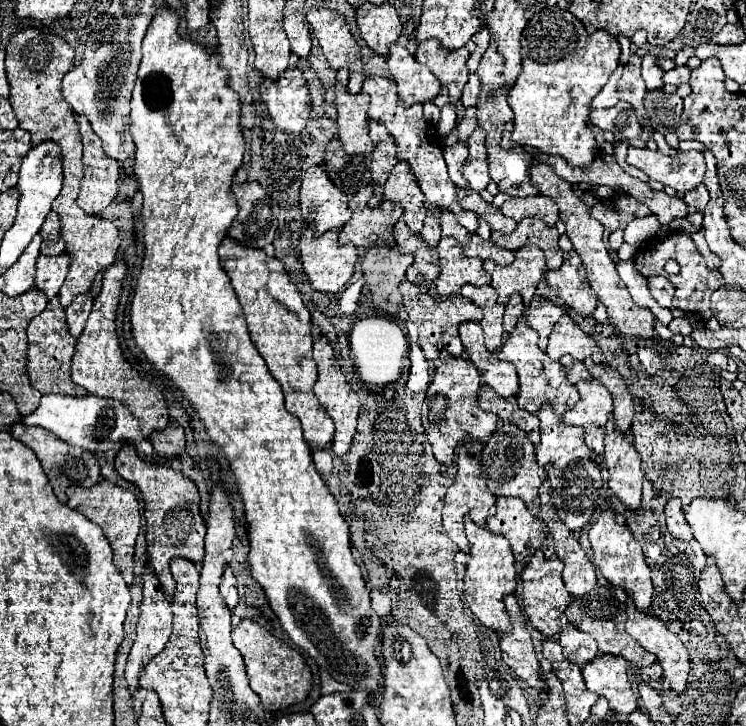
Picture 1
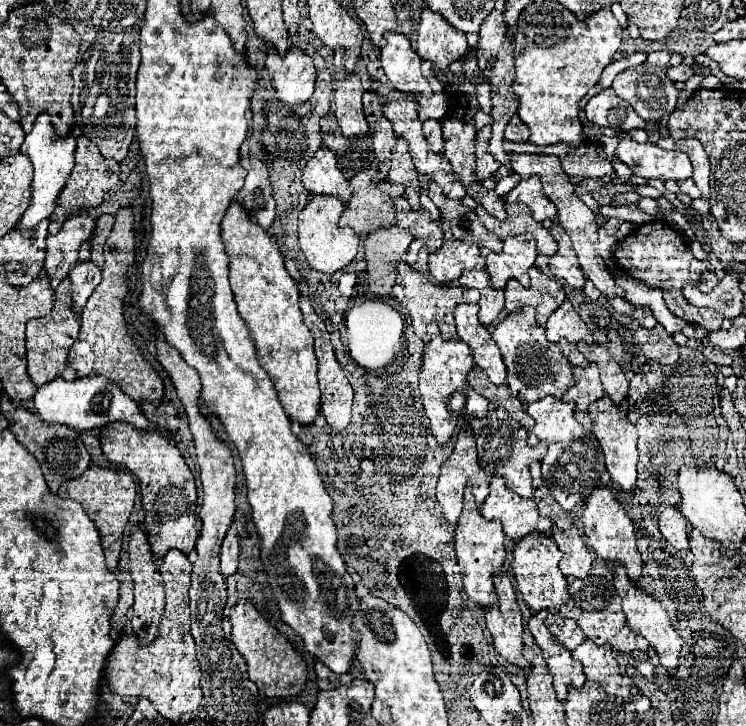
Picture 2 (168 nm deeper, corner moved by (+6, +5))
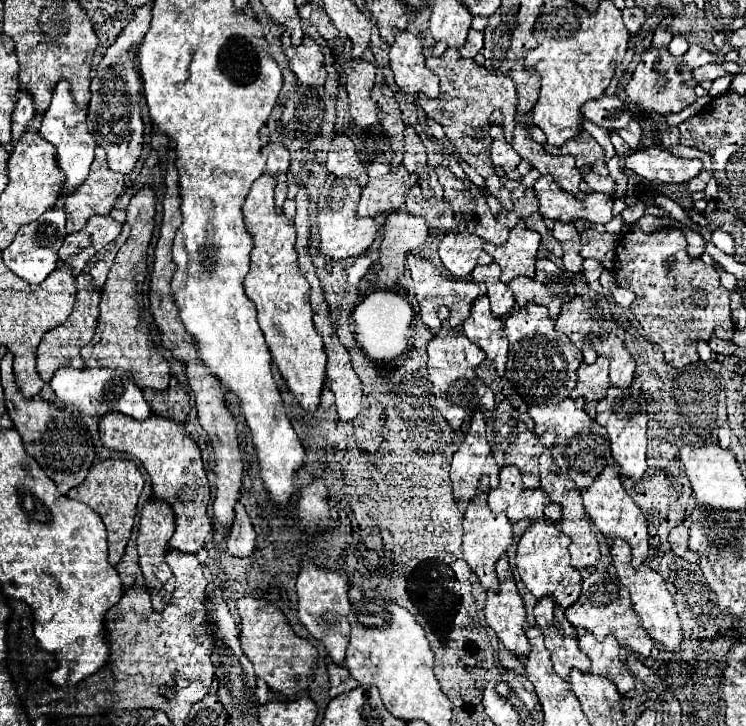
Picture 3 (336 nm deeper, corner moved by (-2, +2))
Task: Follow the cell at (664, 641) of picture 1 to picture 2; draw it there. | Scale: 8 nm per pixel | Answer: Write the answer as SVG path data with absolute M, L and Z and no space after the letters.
M615 566L615 588L617 588L617 594L621 596L623 600L623 612L625 612L625 618L627 618L627 626L635 632L635 634L641 634L645 640L649 640L649 644L655 648L655 652L659 654L661 658L661 666L667 670L667 672L673 672L679 664L679 654L681 654L681 646L683 646L683 640L681 636L675 632L675 628L671 626L671 620L669 620L669 614L665 612L665 608L655 600L651 598L645 590L641 590L637 586L637 582L631 582L623 570L623 566Z

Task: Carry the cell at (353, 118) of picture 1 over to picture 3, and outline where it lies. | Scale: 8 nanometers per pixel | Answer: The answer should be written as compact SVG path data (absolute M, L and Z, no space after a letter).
M351 59L349 71L345 69L345 85L349 93L349 113L359 127L377 123L377 109L371 101L371 89L375 81L375 67L365 59Z

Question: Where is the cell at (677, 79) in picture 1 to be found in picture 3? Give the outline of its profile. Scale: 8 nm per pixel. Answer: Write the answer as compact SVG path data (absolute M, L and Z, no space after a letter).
M713 63L695 69L695 79L697 79L699 83L703 83L703 81L707 81L707 79L709 79L709 81L715 81L715 79L719 79L719 77L723 77L723 75L727 75L727 71L725 71L721 65L713 65Z

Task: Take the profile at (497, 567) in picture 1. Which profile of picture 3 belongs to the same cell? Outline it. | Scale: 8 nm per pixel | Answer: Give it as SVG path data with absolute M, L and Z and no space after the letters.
M483 475L479 479L479 489L477 489L473 501L465 509L465 517L463 517L463 529L465 529L463 541L465 543L461 545L461 549L463 549L463 559L469 563L473 573L479 577L479 583L485 589L499 589L499 581L495 575L495 563L513 543L513 531L511 531L511 523L505 513L493 513L489 509L487 493L489 493L489 477Z

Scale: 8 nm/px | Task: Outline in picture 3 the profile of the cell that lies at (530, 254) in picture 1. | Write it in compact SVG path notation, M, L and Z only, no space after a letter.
M519 221L511 229L505 245L485 243L483 249L499 263L503 271L501 281L509 283L517 275L525 275L525 277L535 275L535 259L539 245L541 245L541 235L537 231L527 229L525 223Z

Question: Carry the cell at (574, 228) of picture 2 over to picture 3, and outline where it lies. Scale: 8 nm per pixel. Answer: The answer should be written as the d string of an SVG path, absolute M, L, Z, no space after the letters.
M525 115L515 117L515 131L513 131L513 149L521 155L521 159L529 161L533 169L541 171L543 175L553 175L555 183L565 189L567 193L573 193L577 199L583 199L583 191L579 189L581 183L581 171L575 167L575 159L571 155L551 155L547 153L539 143L535 143L529 137L527 131L527 119Z

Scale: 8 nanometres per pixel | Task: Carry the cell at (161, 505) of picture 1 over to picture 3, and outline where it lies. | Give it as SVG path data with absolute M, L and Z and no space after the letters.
M107 413L99 419L99 433L105 447L123 451L141 461L153 481L153 495L173 507L177 515L177 529L169 545L183 553L197 553L205 545L207 535L211 535L213 523L207 515L209 481L205 477L201 451L193 437L185 433L185 427L161 415L135 421L123 413Z

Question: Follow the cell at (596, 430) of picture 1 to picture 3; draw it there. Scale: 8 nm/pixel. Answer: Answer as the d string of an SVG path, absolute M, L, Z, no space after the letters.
M597 357L593 365L581 363L577 371L577 385L571 391L571 397L585 397L585 411L589 417L595 417L595 405L605 397L605 391L609 389L609 377L607 377L609 365L605 357Z

